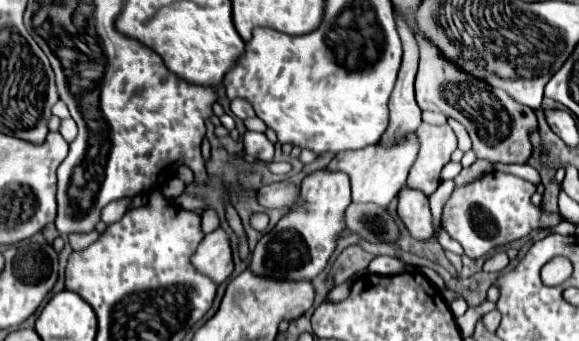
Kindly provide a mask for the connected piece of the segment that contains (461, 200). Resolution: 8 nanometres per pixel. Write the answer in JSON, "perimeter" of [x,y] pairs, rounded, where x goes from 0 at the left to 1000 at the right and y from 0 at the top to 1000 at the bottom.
{"perimeter":[[[851,501],[834,513],[831,525],[807,537],[800,548],[786,548],[779,584],[765,607],[762,660],[772,683],[796,713],[807,754],[827,760],[851,736],[855,724],[876,718],[914,689],[921,672],[948,672],[965,660],[972,630],[948,625],[938,607],[917,595],[917,572],[924,566],[924,543],[865,501]]]}

